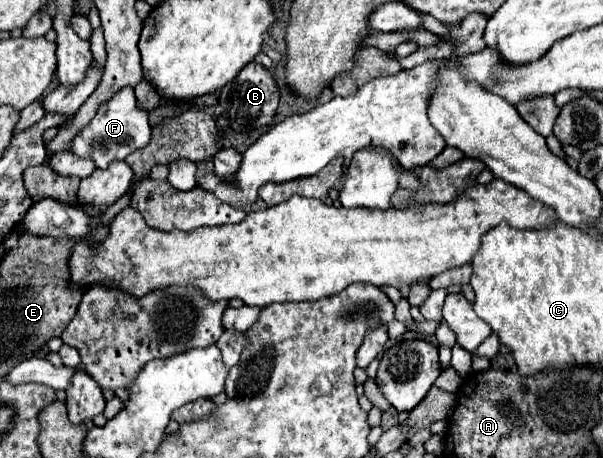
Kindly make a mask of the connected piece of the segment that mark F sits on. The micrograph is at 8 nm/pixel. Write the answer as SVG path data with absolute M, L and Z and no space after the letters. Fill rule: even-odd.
M128 86L128 88L122 88L120 92L116 92L104 104L100 104L100 108L98 108L96 116L90 120L90 124L82 132L78 132L78 136L74 138L70 152L74 152L76 156L94 160L96 168L108 168L110 162L124 160L134 150L146 146L150 142L150 132L152 132L152 128L148 124L148 112L138 106L138 102L134 98L134 90Z

